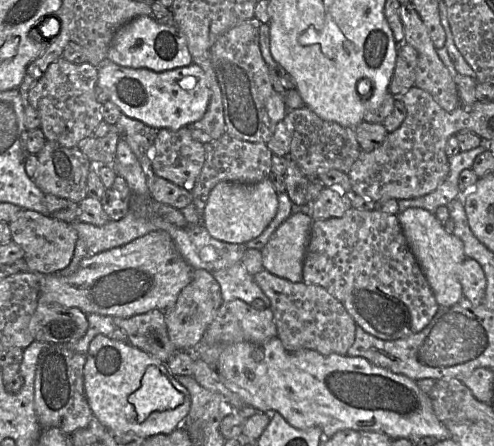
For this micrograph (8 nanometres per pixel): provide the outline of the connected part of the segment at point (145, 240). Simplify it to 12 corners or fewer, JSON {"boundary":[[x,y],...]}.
{"boundary":[[158,230],[88,255],[40,295],[85,314],[171,308],[193,268]]}

